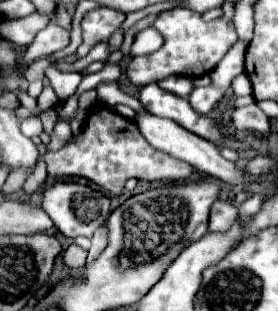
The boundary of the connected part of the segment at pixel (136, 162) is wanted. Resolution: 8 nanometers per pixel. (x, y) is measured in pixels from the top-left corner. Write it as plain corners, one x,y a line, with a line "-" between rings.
104,107
104,115
88,117
76,143
68,143
60,151
50,151
44,155
44,159
50,177
84,177
100,185
110,195
120,195
124,191
126,179
130,177
142,181
184,181
194,171
186,161
174,159
168,153
148,145
134,121
120,117
108,107

